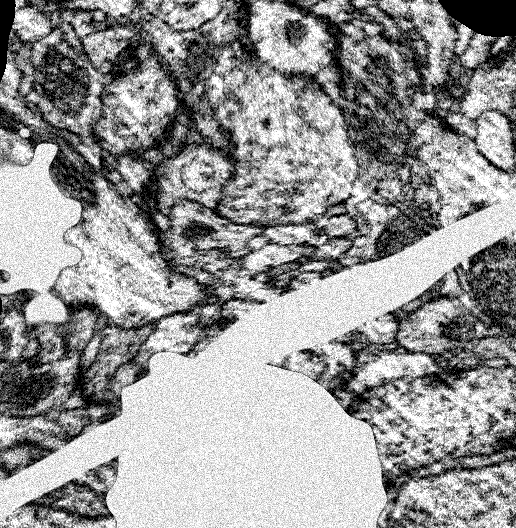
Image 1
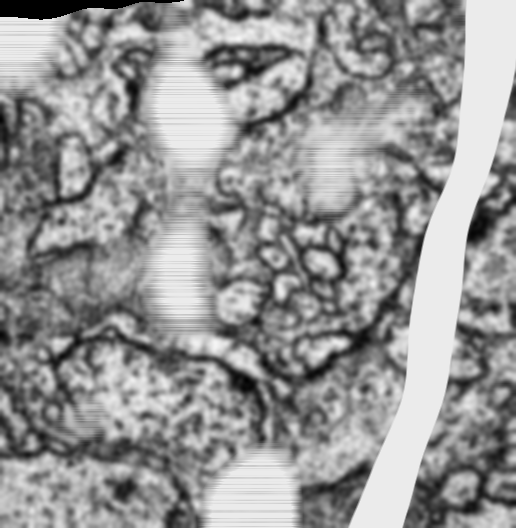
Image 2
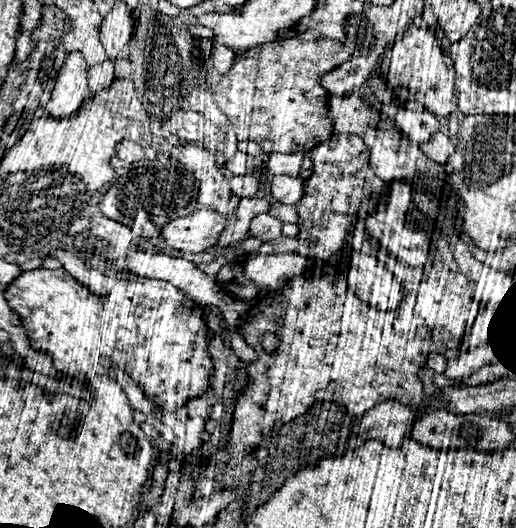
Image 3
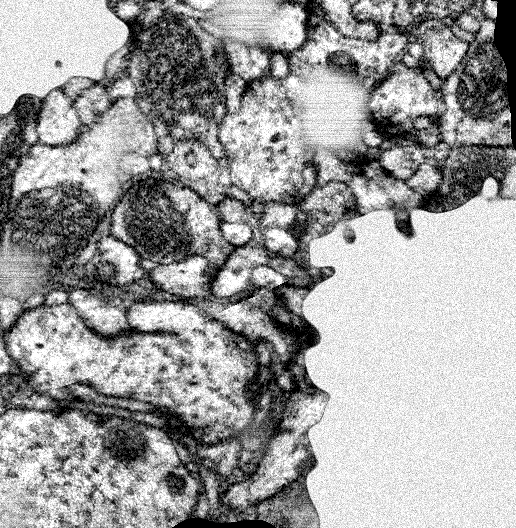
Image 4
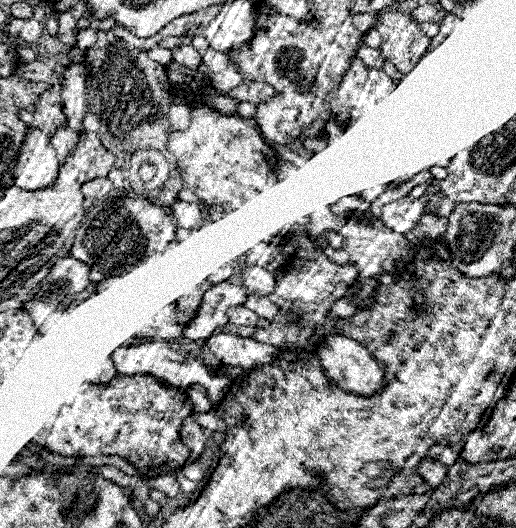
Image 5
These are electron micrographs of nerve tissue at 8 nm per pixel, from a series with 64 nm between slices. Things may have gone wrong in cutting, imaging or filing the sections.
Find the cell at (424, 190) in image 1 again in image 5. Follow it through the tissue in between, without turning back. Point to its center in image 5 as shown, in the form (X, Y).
(95, 189)

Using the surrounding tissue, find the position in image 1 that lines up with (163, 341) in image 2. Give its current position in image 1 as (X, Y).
(444, 364)

